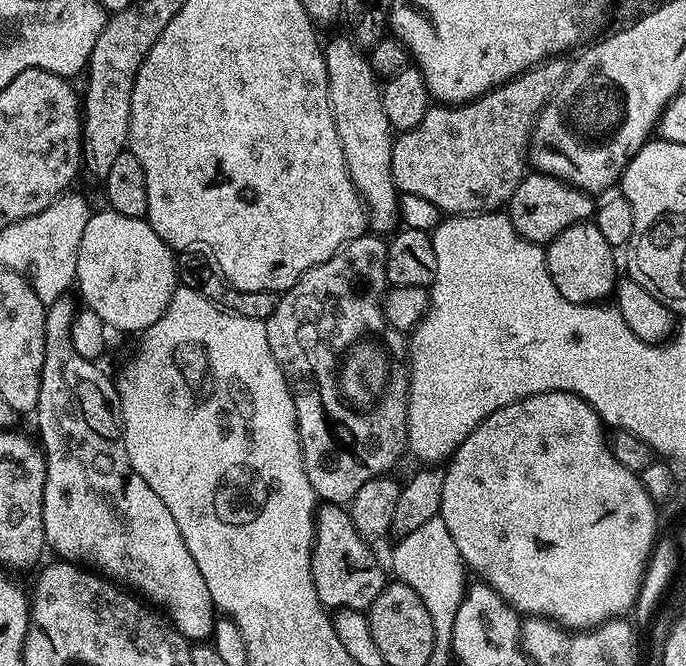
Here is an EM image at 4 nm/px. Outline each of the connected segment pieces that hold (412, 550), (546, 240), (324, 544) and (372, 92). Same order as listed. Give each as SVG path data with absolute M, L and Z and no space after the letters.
M420 522L413 532L408 532L396 544L392 552L392 568L396 571L395 579L399 583L410 586L418 598L422 598L422 606L430 614L432 623L437 629L451 629L454 614L462 602L466 591L466 565L458 554L458 546L454 546L454 538L442 522Z
M528 174L507 200L506 215L523 240L547 246L571 224L591 221L594 216L594 200L589 193L581 192L565 184L563 180L556 180L553 176Z
M321 503L316 512L316 537L311 537L312 581L316 596L330 608L352 609L363 613L374 602L376 593L383 590L386 577L376 565L369 541L363 540L352 525L352 519L339 504Z
M336 36L329 44L327 41L326 46L324 61L328 67L328 101L336 118L336 133L342 142L348 174L366 209L367 227L372 227L369 229L376 234L391 233L397 227L396 211L400 208L396 201L398 189L392 177L394 129L386 118L386 110L382 110L382 88L378 80L376 84L377 73L369 57L367 60L360 53L363 51L355 39Z

